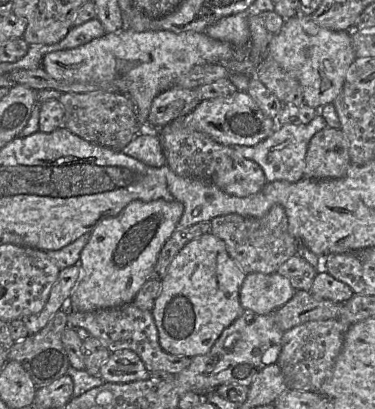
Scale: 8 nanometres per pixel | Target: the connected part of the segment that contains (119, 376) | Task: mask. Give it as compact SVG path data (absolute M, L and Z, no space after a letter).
M122 349L111 353L100 367L100 377L108 383L128 383L149 378L140 357L132 350Z

